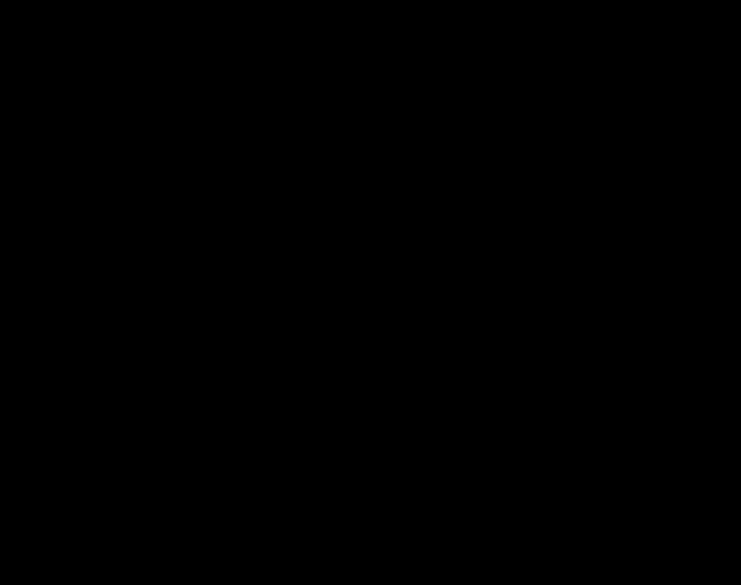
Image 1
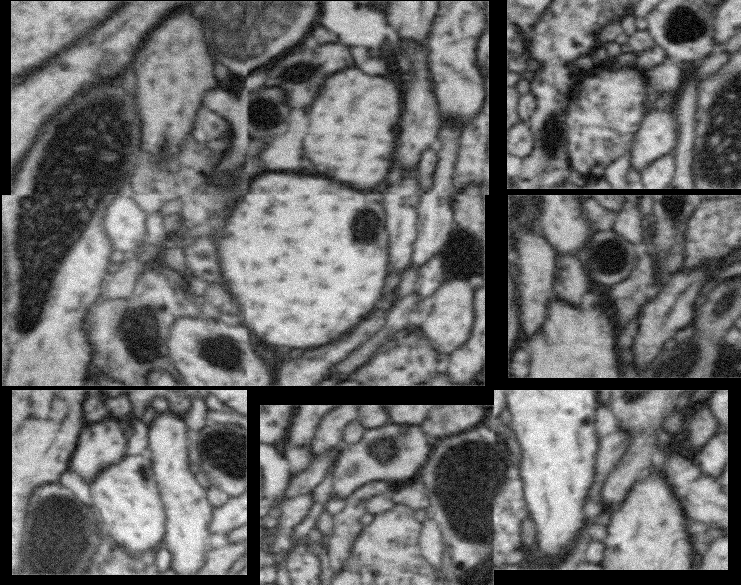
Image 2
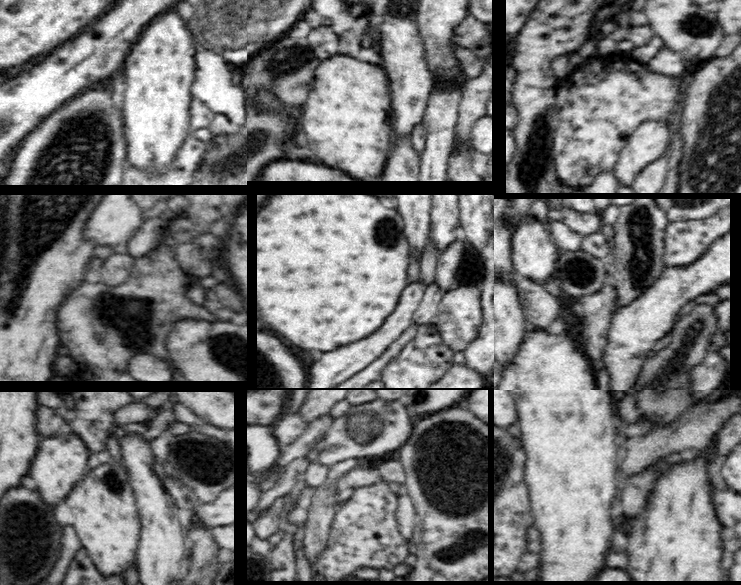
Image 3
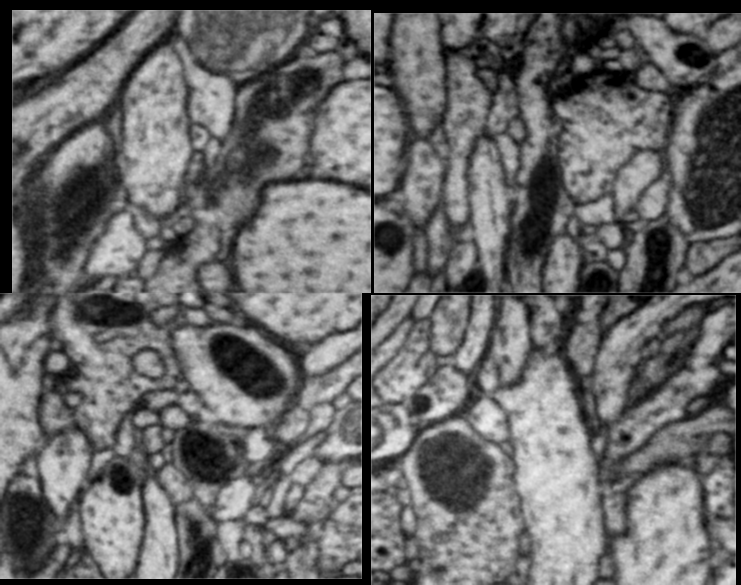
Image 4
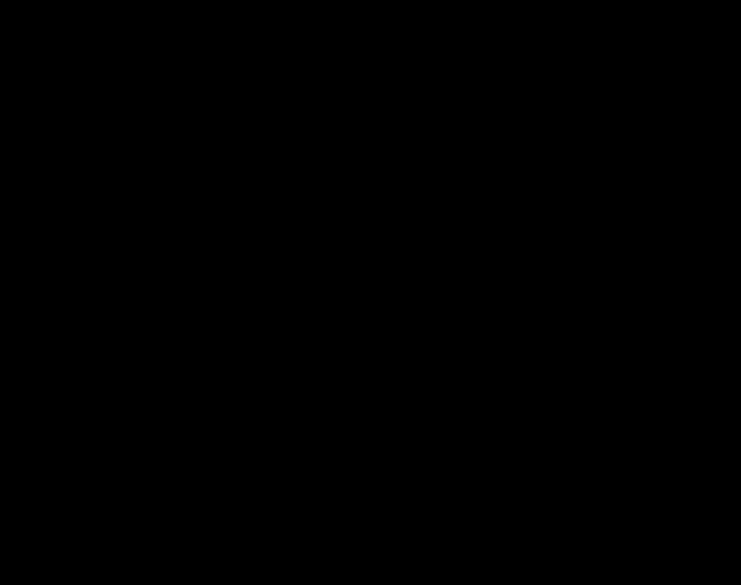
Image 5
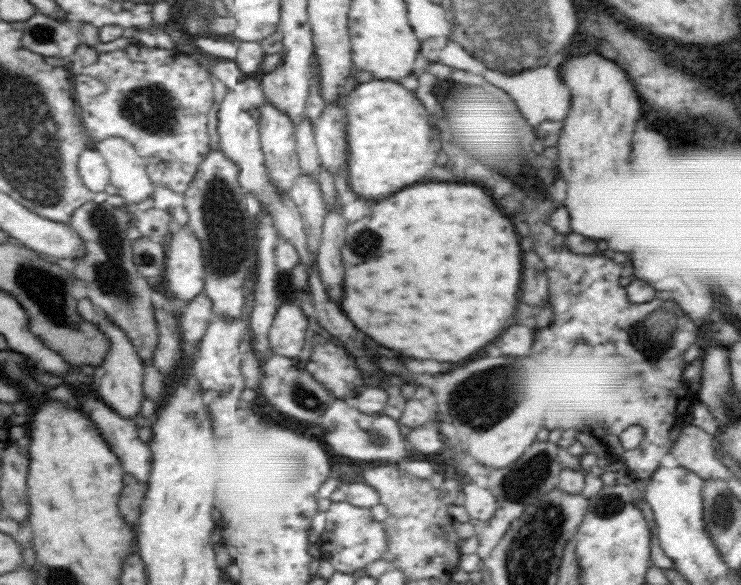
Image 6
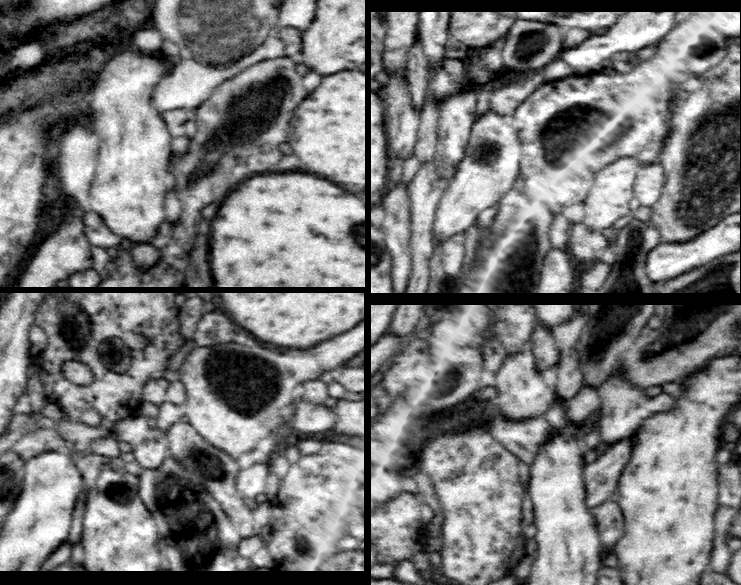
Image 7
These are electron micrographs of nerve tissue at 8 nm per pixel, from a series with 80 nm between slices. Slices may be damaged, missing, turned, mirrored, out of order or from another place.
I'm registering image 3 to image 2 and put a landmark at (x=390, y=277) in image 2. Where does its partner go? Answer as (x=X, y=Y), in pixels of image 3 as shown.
(x=409, y=282)

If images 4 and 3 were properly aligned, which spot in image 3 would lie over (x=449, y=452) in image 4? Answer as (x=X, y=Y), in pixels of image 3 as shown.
(x=446, y=442)

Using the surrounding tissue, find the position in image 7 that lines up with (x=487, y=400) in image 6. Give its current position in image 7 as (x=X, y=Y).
(x=241, y=382)

